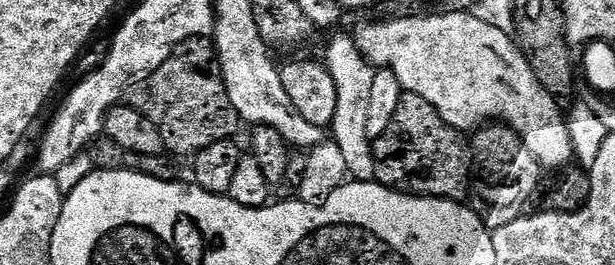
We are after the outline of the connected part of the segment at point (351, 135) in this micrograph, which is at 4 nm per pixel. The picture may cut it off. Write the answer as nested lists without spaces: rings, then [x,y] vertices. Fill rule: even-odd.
[[[338,34],[330,42],[324,63],[337,85],[337,111],[330,132],[345,157],[349,175],[357,182],[373,182],[376,179],[376,165],[373,162],[372,140],[367,136],[368,111],[372,84],[376,76],[375,67],[370,65],[350,35]]]

